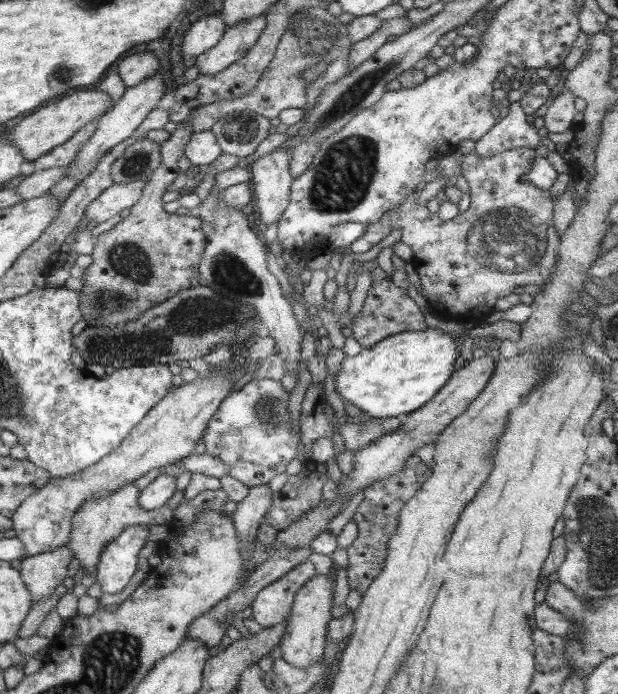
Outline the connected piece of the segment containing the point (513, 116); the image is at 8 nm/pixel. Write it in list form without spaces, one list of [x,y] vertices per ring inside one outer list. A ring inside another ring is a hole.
[[[520,102],[509,104],[509,114],[490,129],[485,137],[476,141],[476,155],[493,158],[510,150],[538,149],[542,144],[540,137],[526,120],[526,115]]]

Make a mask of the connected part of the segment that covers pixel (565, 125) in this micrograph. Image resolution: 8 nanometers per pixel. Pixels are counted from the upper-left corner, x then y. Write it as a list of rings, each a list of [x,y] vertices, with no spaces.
[[[564,88],[563,91],[558,92],[558,96],[554,98],[548,107],[544,118],[548,133],[559,136],[564,130],[568,130],[568,128],[574,126],[572,120],[574,120],[574,115],[577,113],[576,109],[574,109],[575,97],[568,88]]]

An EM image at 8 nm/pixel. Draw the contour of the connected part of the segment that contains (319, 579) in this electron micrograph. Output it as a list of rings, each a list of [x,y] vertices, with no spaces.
[[[316,574],[297,592],[293,602],[292,613],[287,618],[285,636],[281,638],[282,659],[298,669],[308,669],[318,663],[327,646],[326,630],[330,622],[330,606],[332,606],[332,586],[334,582],[327,574]]]

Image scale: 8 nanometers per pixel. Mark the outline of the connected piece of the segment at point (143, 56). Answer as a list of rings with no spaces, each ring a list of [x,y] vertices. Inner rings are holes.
[[[141,52],[132,54],[120,61],[116,71],[120,74],[126,88],[132,88],[150,78],[159,68],[160,61],[153,52],[152,54]]]

